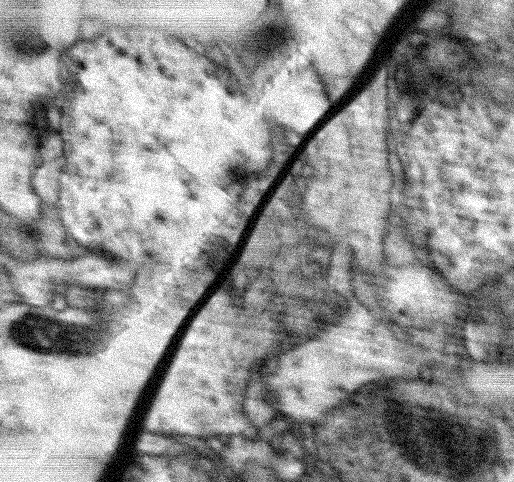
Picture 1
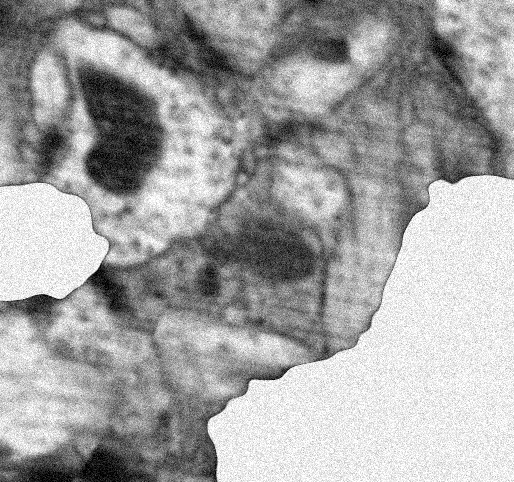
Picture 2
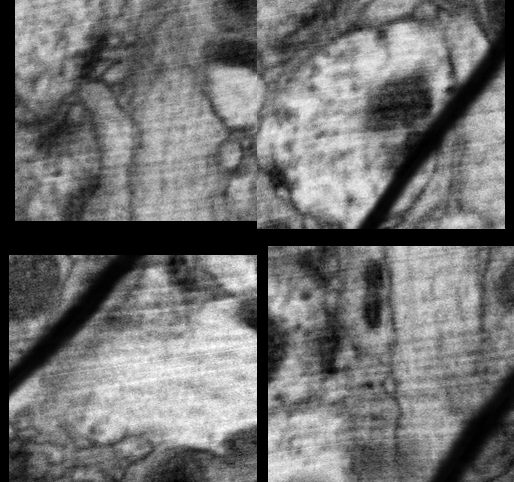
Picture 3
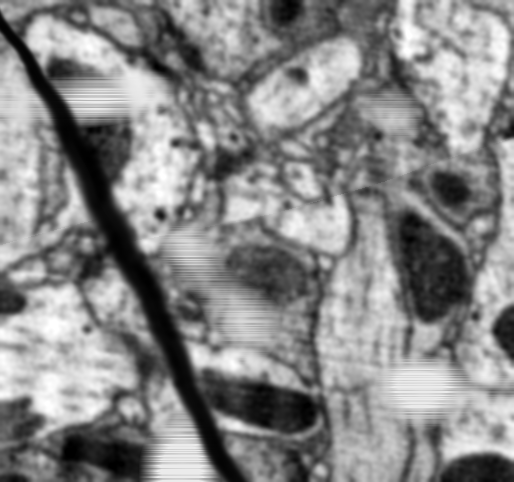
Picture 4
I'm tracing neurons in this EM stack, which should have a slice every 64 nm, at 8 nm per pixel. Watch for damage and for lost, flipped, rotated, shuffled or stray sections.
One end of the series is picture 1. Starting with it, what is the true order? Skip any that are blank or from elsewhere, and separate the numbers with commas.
1, 3, 2, 4

